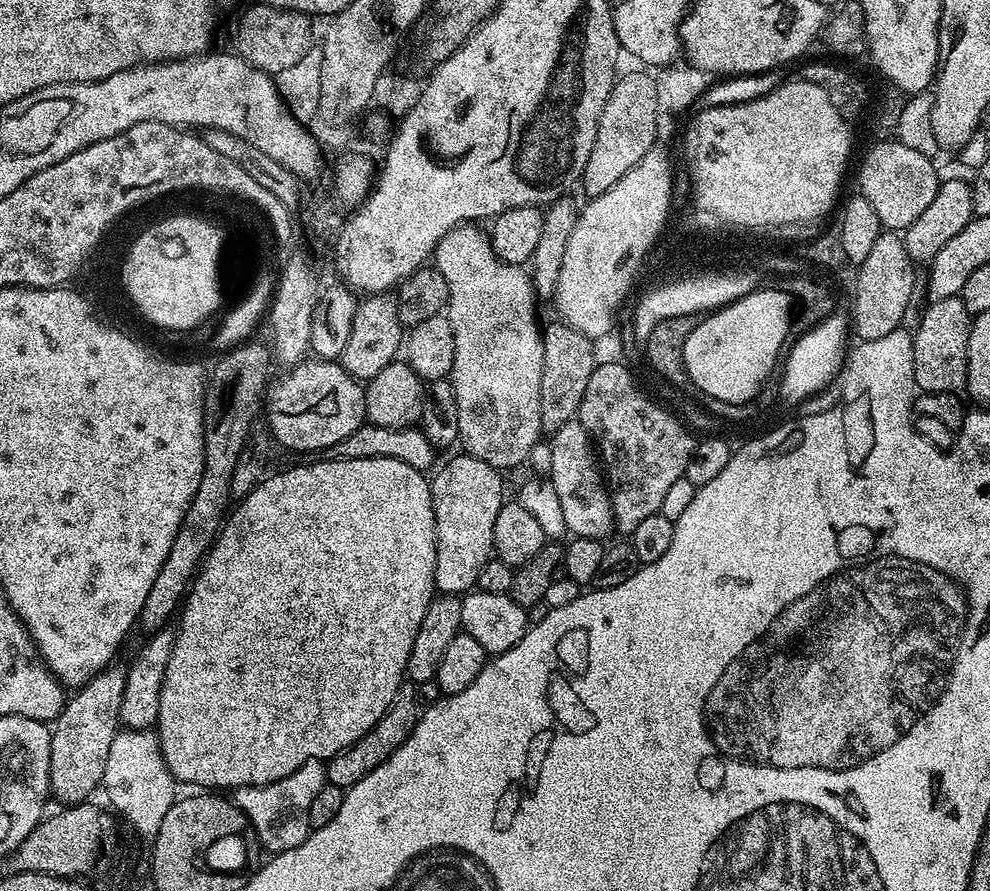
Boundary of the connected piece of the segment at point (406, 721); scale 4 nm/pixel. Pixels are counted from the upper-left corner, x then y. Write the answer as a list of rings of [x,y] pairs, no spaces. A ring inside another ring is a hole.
[[[411,682],[401,684],[400,689],[396,691],[395,698],[392,699],[392,705],[386,710],[386,714],[382,714],[382,718],[378,718],[378,722],[374,722],[374,726],[370,726],[370,730],[366,730],[366,734],[362,734],[362,738],[358,738],[358,742],[346,746],[346,750],[342,750],[328,759],[326,762],[327,783],[347,790],[358,782],[362,782],[362,778],[366,778],[366,774],[370,774],[370,770],[382,766],[382,762],[386,762],[390,758],[390,754],[394,754],[394,750],[398,750],[398,746],[402,746],[402,742],[406,742],[406,738],[410,738],[414,726],[420,720],[421,711],[422,705],[418,699],[417,685]]]

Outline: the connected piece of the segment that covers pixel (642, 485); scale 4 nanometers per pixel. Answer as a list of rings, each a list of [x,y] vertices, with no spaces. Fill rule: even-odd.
[[[623,363],[595,365],[586,385],[586,392],[582,396],[578,419],[592,437],[599,459],[606,469],[606,480],[612,497],[612,513],[616,519],[615,531],[630,534],[644,519],[650,518],[650,514],[659,512],[670,486],[684,479],[684,471],[694,447],[694,436],[687,427],[678,428],[669,416],[651,407],[640,389],[637,377],[631,371],[628,373],[624,367]]]

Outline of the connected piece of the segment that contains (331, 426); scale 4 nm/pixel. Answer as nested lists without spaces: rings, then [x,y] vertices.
[[[305,358],[289,367],[285,376],[280,376],[271,381],[270,387],[266,392],[266,412],[268,408],[268,428],[272,431],[272,436],[284,448],[289,448],[292,452],[316,452],[312,454],[320,454],[323,450],[331,450],[338,442],[342,442],[342,438],[350,438],[350,434],[354,434],[354,430],[358,430],[361,424],[366,420],[366,402],[364,401],[365,385],[354,377],[340,363],[331,360],[321,360],[319,358]]]

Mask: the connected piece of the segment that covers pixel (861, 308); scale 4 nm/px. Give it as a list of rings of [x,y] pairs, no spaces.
[[[881,231],[878,242],[870,249],[866,262],[858,266],[856,276],[856,297],[850,309],[850,324],[860,335],[861,341],[883,338],[903,325],[903,314],[911,300],[912,292],[917,291],[917,265],[910,258],[904,245],[904,237],[899,231]]]

